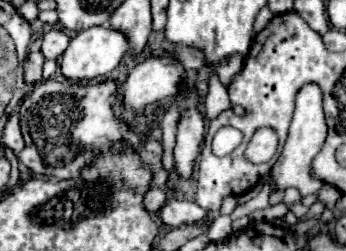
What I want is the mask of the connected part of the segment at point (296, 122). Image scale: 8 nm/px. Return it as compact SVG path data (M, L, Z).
M304 84L304 88L300 88L300 92L296 94L296 108L294 108L288 140L284 144L284 150L278 158L278 162L272 168L272 178L276 180L276 188L286 190L288 186L292 186L302 196L308 196L308 194L316 194L324 186L322 180L316 180L312 176L312 160L320 152L320 148L324 146L326 134L328 134L328 126L326 126L324 98L322 98L320 86L318 84Z

